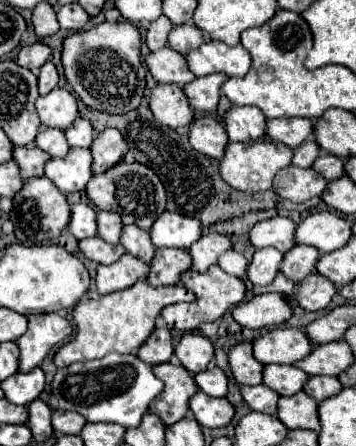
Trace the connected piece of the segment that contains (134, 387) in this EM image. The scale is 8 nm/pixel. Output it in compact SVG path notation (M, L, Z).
M108 354L92 362L76 362L56 372L52 380L52 394L58 398L62 410L74 410L82 414L88 422L114 422L126 428L136 428L142 422L142 416L148 412L150 402L164 390L164 382L154 376L152 368L144 364L136 354Z

